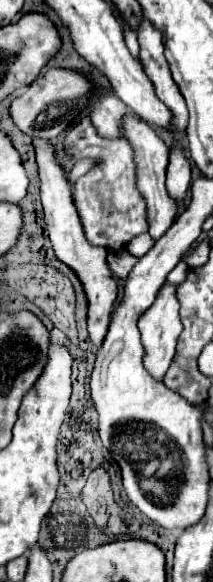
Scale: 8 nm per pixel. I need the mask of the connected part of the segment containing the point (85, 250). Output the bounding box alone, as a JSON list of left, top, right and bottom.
[36,142,118,346]

